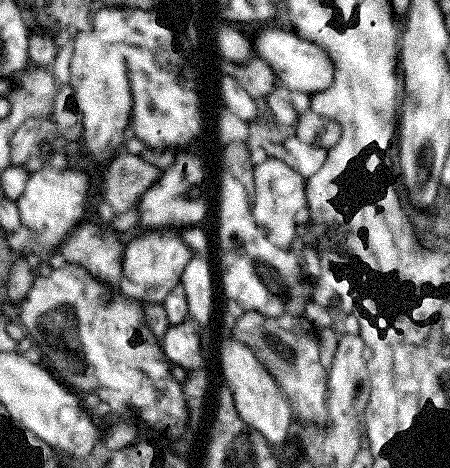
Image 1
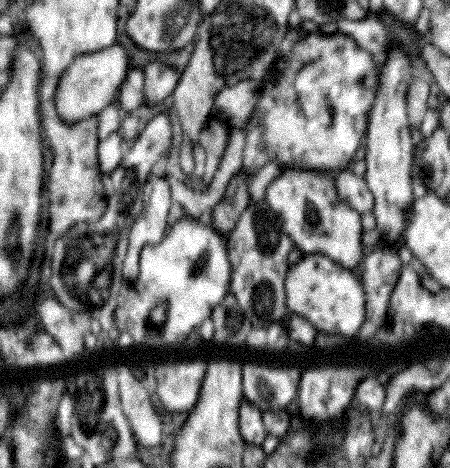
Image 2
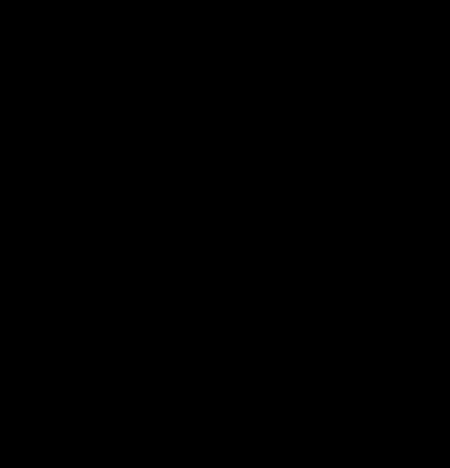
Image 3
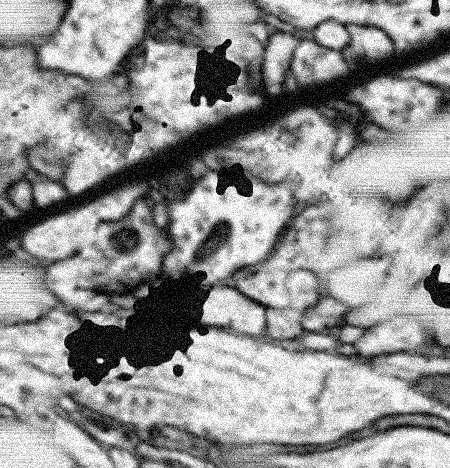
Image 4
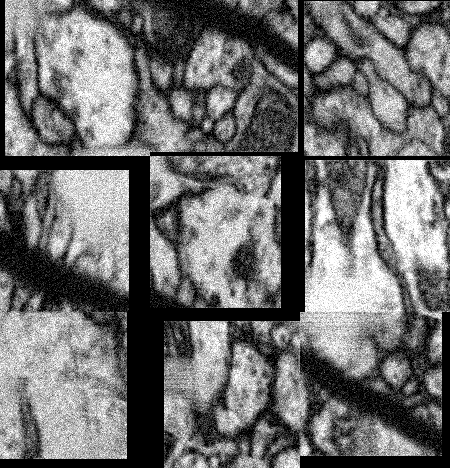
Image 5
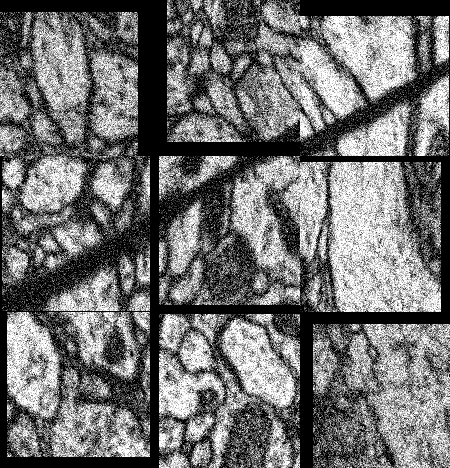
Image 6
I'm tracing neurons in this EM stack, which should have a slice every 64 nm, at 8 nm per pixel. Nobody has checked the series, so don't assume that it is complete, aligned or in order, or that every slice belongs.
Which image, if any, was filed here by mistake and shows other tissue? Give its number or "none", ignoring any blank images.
none

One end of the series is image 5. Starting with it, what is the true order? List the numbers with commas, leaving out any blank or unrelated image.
5, 4, 6, 1, 2

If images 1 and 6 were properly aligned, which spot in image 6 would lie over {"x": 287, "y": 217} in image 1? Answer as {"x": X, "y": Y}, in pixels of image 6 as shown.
{"x": 317, "y": 214}

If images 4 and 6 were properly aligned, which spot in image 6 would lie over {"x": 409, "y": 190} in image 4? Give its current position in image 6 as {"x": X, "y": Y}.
{"x": 219, "y": 36}

